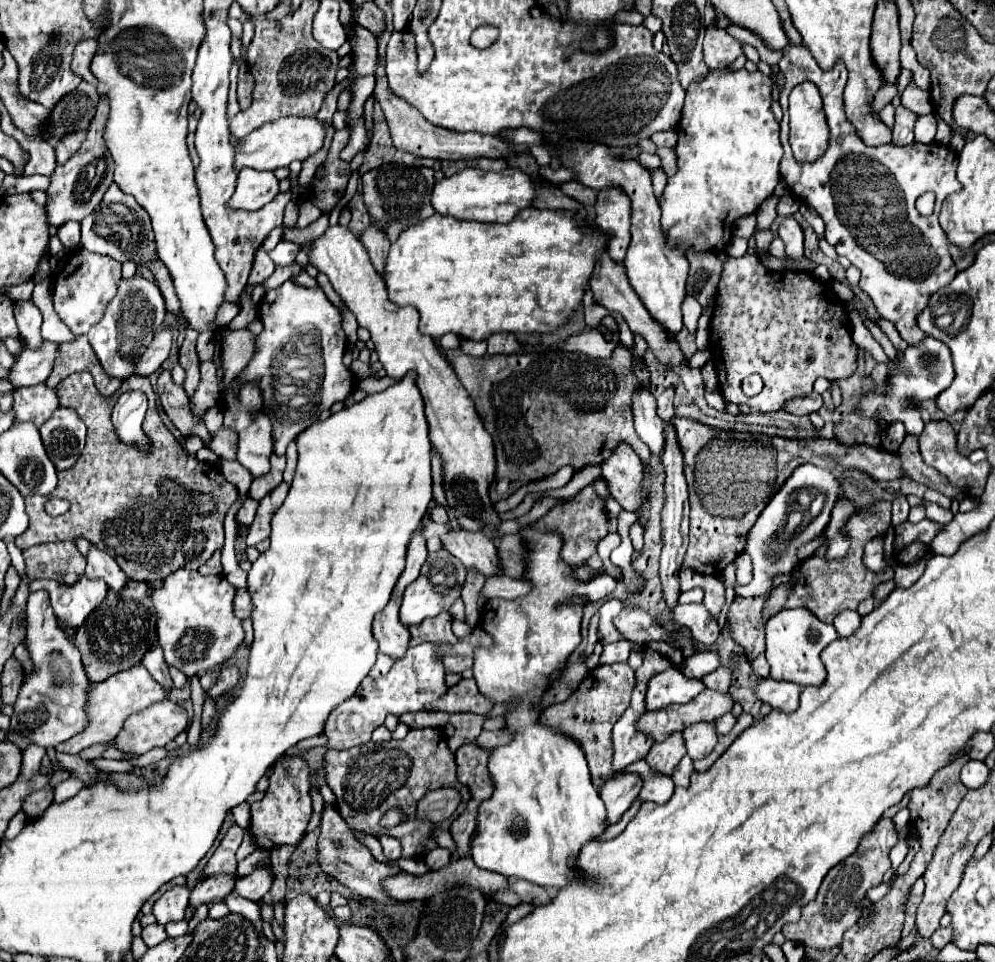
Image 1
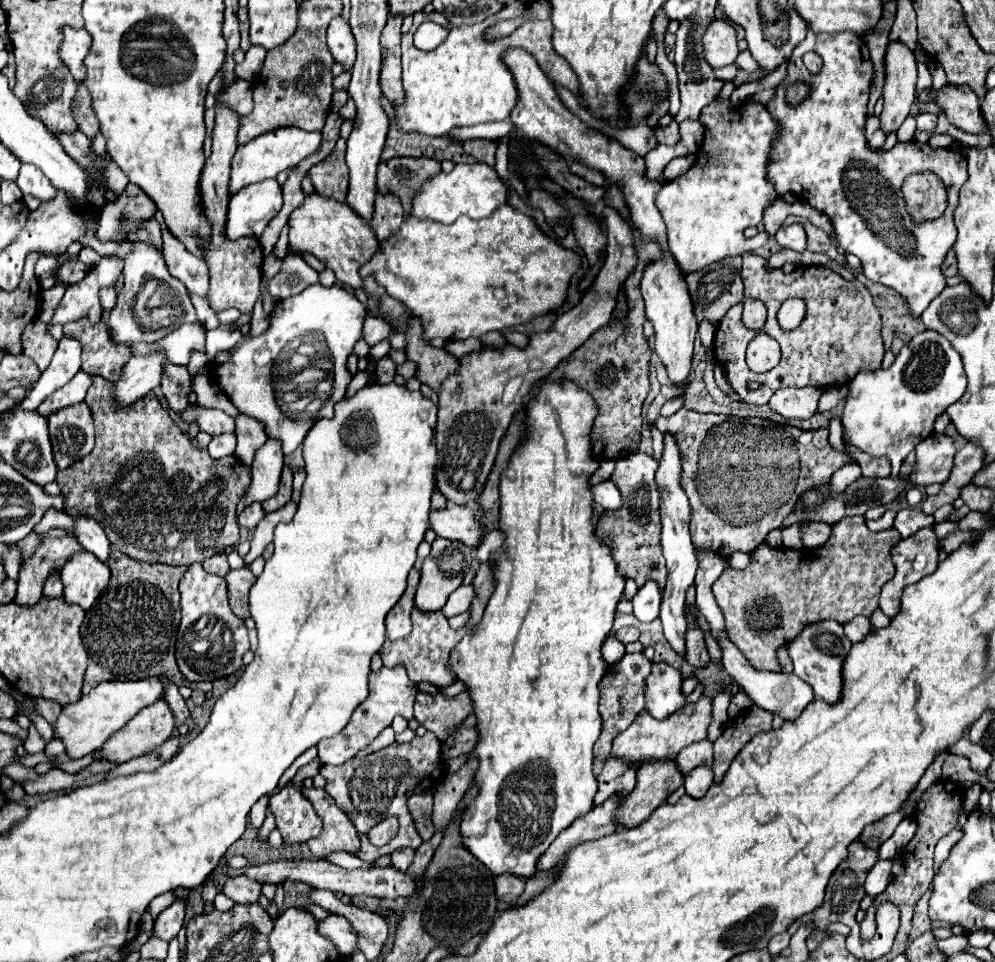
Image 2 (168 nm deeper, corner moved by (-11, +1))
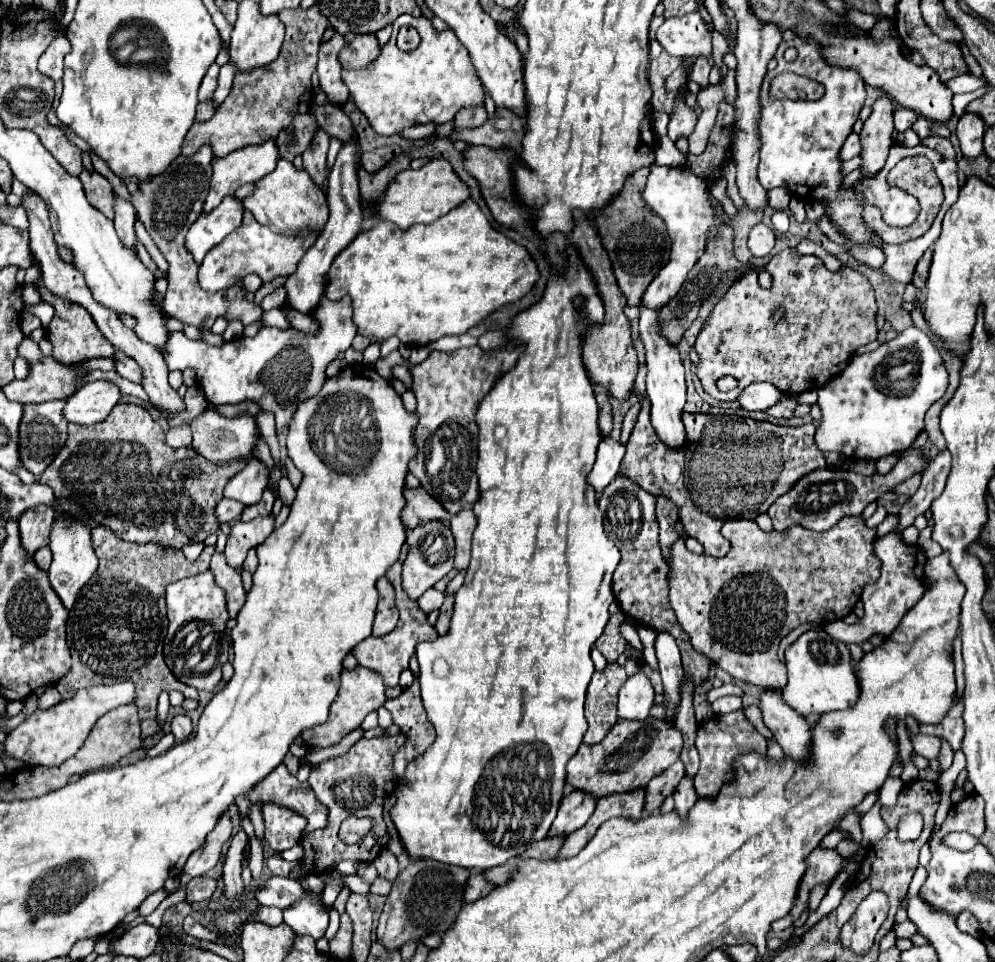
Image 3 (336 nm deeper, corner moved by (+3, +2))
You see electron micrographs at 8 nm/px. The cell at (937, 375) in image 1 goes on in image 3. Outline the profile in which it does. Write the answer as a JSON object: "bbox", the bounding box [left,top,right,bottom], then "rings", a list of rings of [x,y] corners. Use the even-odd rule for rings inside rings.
{"bbox":[816,326,948,460],"rings":[[[916,326],[906,328],[896,338],[880,344],[874,352],[854,356],[848,368],[818,390],[818,406],[822,410],[822,424],[816,430],[816,444],[820,450],[838,452],[848,458],[870,458],[878,460],[888,454],[900,454],[910,448],[916,436],[924,430],[926,410],[940,398],[944,398],[948,388],[948,372],[936,344],[918,330]],[[898,382],[902,382],[908,394],[898,394]]]}

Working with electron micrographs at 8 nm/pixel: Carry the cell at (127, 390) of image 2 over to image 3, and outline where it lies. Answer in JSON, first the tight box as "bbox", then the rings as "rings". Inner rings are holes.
{"bbox":[64,380,122,426],"rings":[[[98,380],[94,384],[86,384],[80,392],[68,398],[64,406],[64,416],[68,422],[78,422],[92,426],[106,418],[110,410],[120,402],[122,392],[118,384],[108,380]]]}

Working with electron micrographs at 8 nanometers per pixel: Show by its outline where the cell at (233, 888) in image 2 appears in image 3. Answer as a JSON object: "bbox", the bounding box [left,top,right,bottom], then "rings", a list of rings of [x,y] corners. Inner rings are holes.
{"bbox":[186,876,218,902],"rings":[[[200,876],[194,878],[186,884],[186,902],[204,902],[210,900],[212,892],[216,890],[218,880],[210,878],[210,876]]]}

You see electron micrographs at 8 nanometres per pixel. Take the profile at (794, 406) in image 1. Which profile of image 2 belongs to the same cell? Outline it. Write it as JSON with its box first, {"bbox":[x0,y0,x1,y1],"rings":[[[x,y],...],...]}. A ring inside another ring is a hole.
{"bbox":[768,387,820,419],"rings":[[[784,387],[770,397],[768,405],[772,411],[788,419],[810,419],[816,413],[820,393],[820,389],[812,387]]]}

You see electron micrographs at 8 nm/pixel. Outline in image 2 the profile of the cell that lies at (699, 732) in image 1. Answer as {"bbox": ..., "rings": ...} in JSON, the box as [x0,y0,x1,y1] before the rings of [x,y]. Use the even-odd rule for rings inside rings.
{"bbox":[676,739,714,777],"rings":[[[706,739],[696,745],[688,745],[688,749],[682,749],[680,755],[676,757],[676,765],[684,777],[700,765],[712,765],[712,761],[714,761],[712,743]]]}

